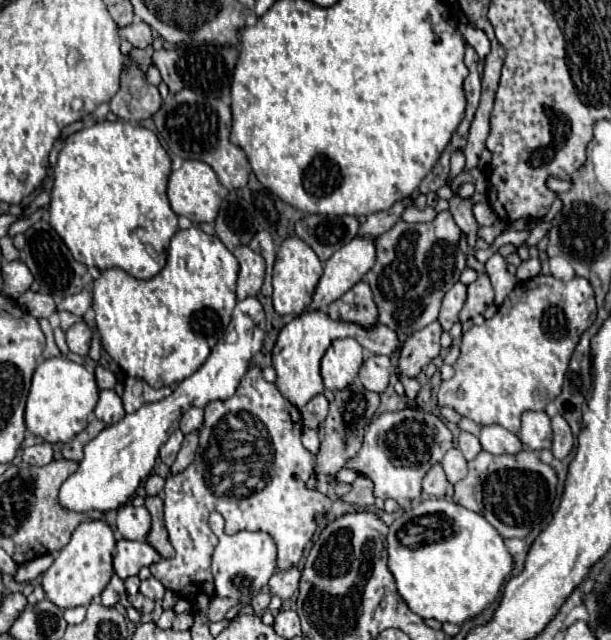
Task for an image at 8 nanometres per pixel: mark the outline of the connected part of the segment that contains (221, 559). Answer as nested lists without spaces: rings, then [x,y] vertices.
[[[218,512],[210,514],[209,525],[219,539],[218,546],[214,550],[214,558],[212,558],[216,596],[242,600],[258,592],[262,586],[266,586],[270,576],[276,570],[276,544],[272,536],[266,532],[248,532],[248,530],[236,532],[231,536],[226,535],[223,530],[223,517]]]

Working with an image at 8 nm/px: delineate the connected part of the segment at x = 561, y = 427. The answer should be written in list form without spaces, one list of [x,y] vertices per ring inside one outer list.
[[[554,416],[552,418],[552,430],[554,430],[554,438],[552,438],[552,452],[554,458],[562,460],[570,454],[570,450],[574,448],[574,438],[570,432],[568,422],[562,416]]]

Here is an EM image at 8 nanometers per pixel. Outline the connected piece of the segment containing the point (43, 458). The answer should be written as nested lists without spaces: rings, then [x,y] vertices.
[[[48,442],[24,448],[24,452],[22,452],[22,460],[28,464],[34,464],[34,466],[46,466],[52,462],[52,458],[54,458],[54,450],[52,450],[52,444],[48,444]]]

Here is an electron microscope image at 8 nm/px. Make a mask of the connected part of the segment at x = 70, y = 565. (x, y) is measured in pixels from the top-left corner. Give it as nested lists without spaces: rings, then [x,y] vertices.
[[[104,520],[84,522],[74,532],[70,542],[58,552],[52,566],[42,574],[42,588],[46,598],[56,604],[60,610],[88,606],[94,596],[100,596],[106,584],[110,582],[112,570],[112,554],[114,554],[114,532]]]

